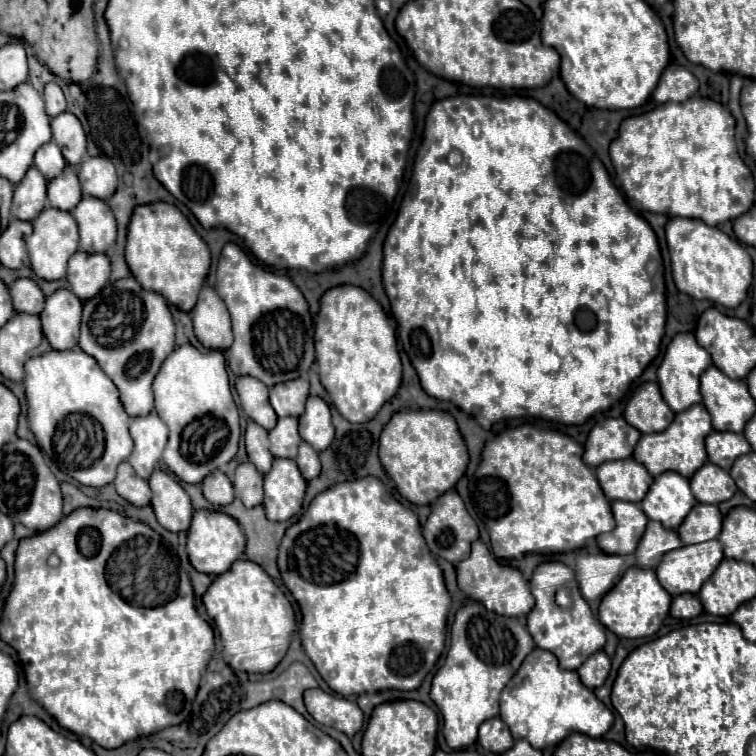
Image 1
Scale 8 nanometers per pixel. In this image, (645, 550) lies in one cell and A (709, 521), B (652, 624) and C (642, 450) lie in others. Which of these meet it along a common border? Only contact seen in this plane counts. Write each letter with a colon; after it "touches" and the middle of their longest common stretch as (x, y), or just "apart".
A: touches (680, 537)
B: touches (643, 567)
C: apart

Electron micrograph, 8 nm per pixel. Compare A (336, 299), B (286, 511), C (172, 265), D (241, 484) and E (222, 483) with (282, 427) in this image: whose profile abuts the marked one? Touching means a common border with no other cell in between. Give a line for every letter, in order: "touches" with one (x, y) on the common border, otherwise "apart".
A: apart
B: touches (284, 457)
C: apart
D: apart
E: apart

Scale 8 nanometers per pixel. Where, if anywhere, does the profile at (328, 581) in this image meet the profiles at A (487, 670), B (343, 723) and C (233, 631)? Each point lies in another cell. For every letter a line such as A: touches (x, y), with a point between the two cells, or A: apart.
A: touches (447, 634)
B: touches (342, 696)
C: touches (291, 599)

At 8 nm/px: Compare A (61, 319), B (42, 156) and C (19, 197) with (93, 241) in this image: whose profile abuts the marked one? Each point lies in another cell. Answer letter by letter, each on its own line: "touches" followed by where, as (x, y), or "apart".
A: apart
B: apart
C: apart

